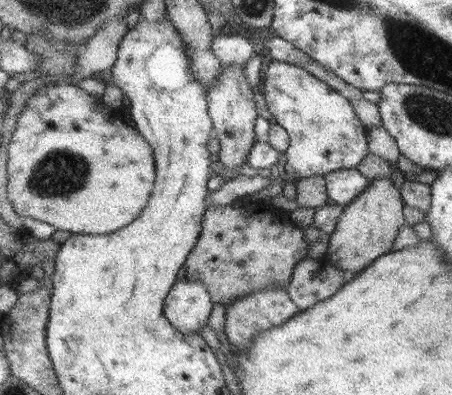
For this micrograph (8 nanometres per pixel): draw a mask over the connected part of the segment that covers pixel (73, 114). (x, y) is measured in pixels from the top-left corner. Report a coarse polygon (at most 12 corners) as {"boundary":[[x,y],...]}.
{"boundary":[[45,87],[8,145],[13,212],[74,234],[136,220],[150,144]]}

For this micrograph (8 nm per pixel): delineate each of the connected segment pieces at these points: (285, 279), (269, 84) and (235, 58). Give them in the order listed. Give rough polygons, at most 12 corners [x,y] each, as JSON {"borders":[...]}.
{"borders":[[[264,202],[210,205],[185,260],[212,302],[290,286],[303,230]],[[270,62],[264,98],[296,178],[355,168],[368,129],[295,65]],[[216,33],[210,49],[222,67],[244,68],[257,52],[240,34]]]}

